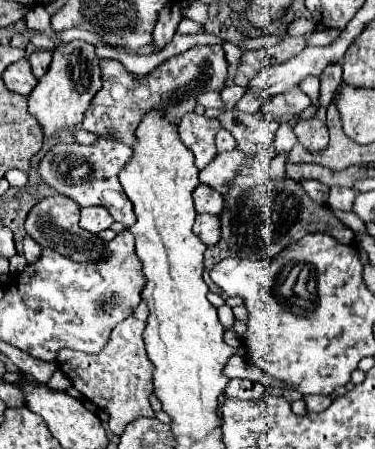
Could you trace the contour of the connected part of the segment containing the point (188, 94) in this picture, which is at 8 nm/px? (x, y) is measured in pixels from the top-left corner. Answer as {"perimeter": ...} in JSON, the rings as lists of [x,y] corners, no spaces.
{"perimeter":[[[195,45],[195,47],[187,49],[185,53],[175,55],[171,59],[167,59],[165,63],[161,63],[143,81],[137,81],[135,77],[131,77],[119,61],[103,59],[101,61],[101,79],[103,79],[103,87],[95,95],[95,99],[91,103],[91,109],[87,111],[87,115],[83,119],[83,129],[91,131],[95,135],[107,135],[107,131],[111,131],[111,135],[119,135],[119,139],[123,139],[123,143],[133,147],[135,131],[137,131],[143,115],[147,115],[149,111],[161,111],[169,119],[169,123],[179,125],[179,119],[187,111],[195,109],[197,97],[203,95],[203,91],[221,91],[225,87],[225,79],[227,79],[227,61],[225,61],[225,53],[223,53],[221,45]]]}

